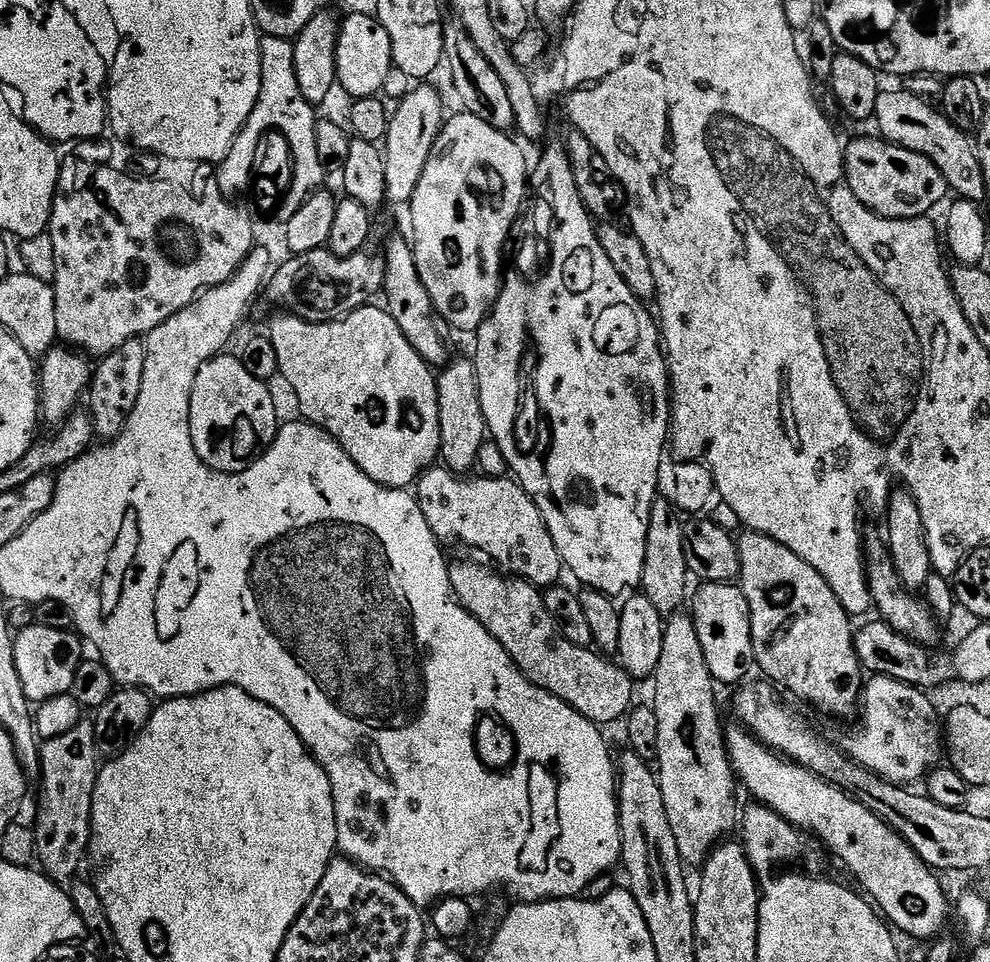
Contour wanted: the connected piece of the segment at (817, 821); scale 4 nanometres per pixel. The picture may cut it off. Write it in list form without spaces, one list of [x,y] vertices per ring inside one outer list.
[[[732,722],[732,725],[727,725],[726,747],[733,773],[738,777],[743,791],[745,788],[753,796],[753,801],[763,804],[765,808],[774,809],[782,819],[790,821],[801,830],[807,830],[813,837],[816,835],[848,867],[849,874],[857,880],[855,883],[863,889],[867,899],[872,901],[880,915],[897,933],[905,932],[916,940],[928,940],[943,930],[944,923],[950,920],[950,900],[948,904],[947,898],[944,897],[944,888],[940,885],[941,877],[925,864],[924,859],[913,848],[904,843],[903,838],[885,820],[866,810],[866,806],[862,806],[859,800],[849,796],[835,784],[829,784],[801,764],[794,764],[773,752],[739,723]]]

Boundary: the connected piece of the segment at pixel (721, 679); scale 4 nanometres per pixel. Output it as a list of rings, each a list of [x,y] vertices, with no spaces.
[[[707,582],[701,583],[699,585],[700,589],[695,592],[694,595],[691,597],[690,600],[690,608],[692,604],[692,609],[690,609],[690,615],[692,618],[692,621],[694,622],[694,626],[698,630],[698,642],[702,642],[702,654],[706,654],[706,666],[710,670],[710,674],[712,675],[713,681],[717,685],[720,684],[736,684],[739,685],[741,681],[740,679],[743,678],[744,675],[748,672],[748,664],[750,668],[750,661],[753,659],[752,654],[752,627],[750,626],[750,614],[748,613],[748,603],[746,602],[746,598],[744,597],[744,590],[743,588],[737,586],[735,583],[729,582],[726,584],[710,584]]]

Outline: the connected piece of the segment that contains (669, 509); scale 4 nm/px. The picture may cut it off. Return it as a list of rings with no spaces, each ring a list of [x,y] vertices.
[[[657,498],[652,503],[650,530],[646,538],[646,562],[640,588],[664,618],[677,615],[683,609],[680,608],[683,604],[685,607],[689,595],[690,573],[684,549],[684,524],[679,518],[681,519],[671,499]]]

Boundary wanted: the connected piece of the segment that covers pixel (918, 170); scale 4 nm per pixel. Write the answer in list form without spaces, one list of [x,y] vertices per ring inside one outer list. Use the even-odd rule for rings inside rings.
[[[856,138],[845,145],[845,176],[855,197],[871,212],[887,220],[921,219],[950,194],[948,180],[925,155],[900,148],[887,140]]]

